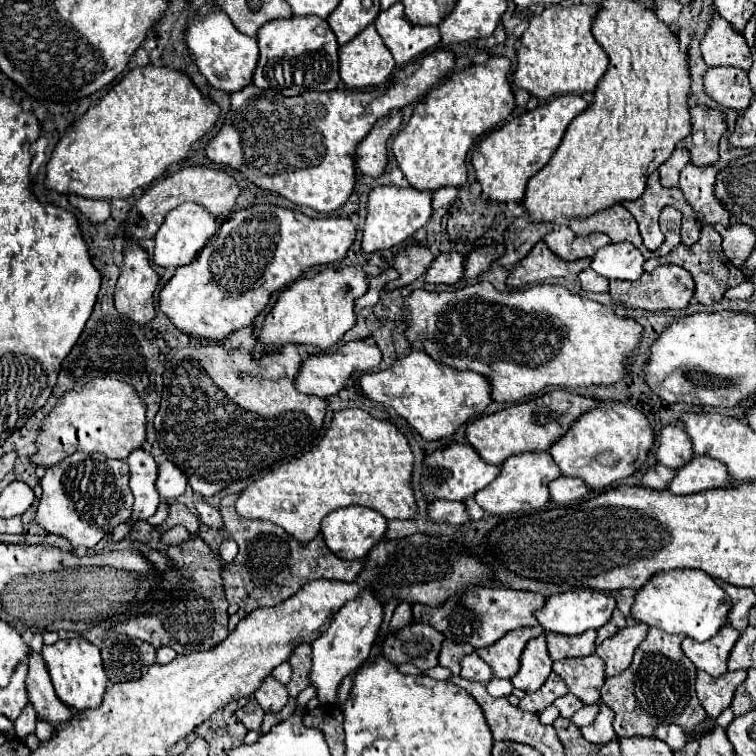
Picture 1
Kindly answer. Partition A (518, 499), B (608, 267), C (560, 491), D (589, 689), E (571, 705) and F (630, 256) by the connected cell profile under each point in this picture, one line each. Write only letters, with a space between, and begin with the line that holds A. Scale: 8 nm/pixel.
A
B F
C
D
E

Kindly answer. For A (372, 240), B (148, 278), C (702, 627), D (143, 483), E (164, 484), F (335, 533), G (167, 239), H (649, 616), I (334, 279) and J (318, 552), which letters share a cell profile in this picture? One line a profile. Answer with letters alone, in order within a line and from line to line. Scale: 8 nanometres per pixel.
A
B
C H
D
E
F
G
I
J

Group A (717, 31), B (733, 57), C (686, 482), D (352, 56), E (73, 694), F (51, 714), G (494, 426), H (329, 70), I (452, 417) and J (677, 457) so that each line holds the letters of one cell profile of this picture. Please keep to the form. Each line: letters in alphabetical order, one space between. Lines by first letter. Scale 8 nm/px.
A B
C
D
E
F
G
H
I
J

